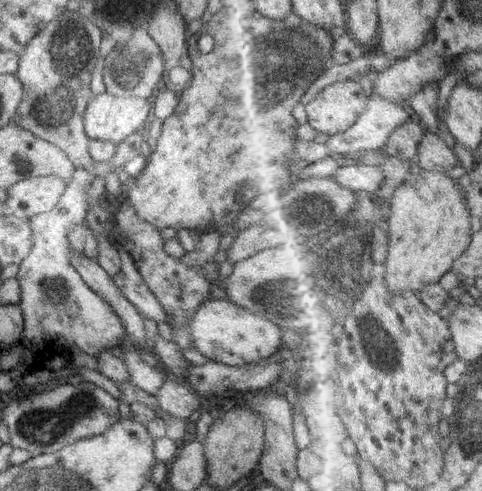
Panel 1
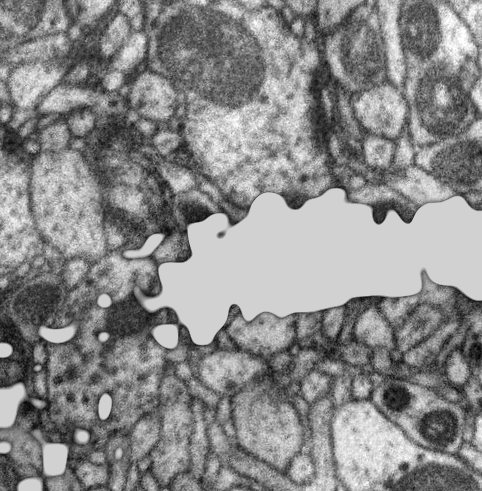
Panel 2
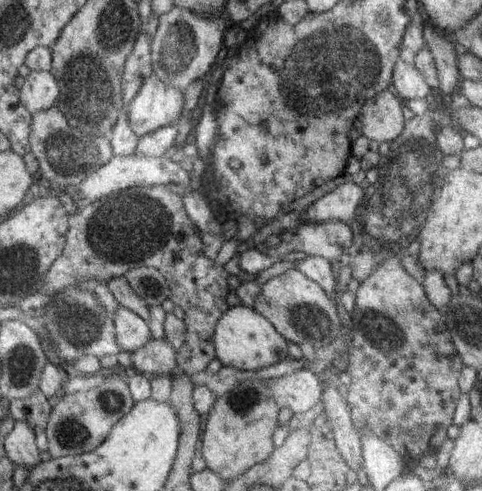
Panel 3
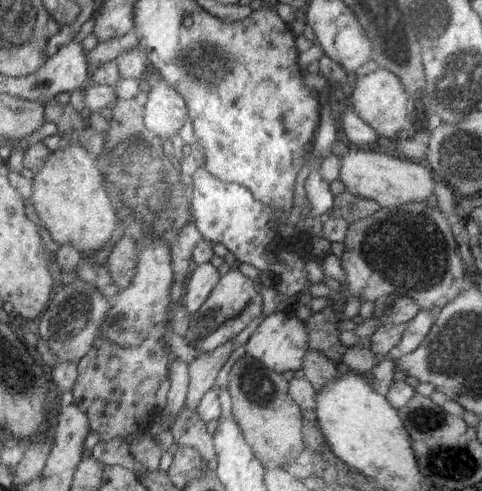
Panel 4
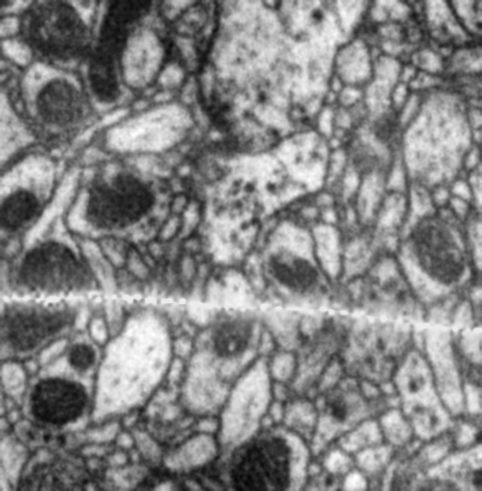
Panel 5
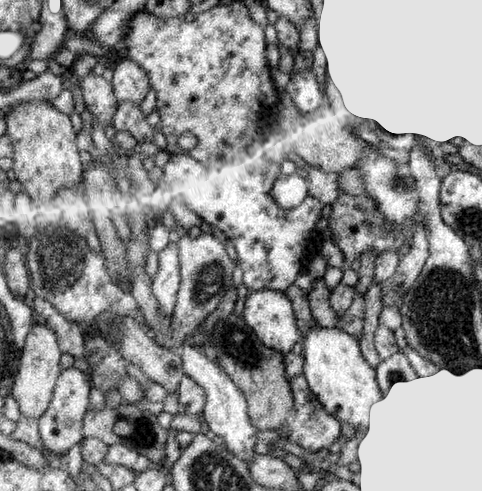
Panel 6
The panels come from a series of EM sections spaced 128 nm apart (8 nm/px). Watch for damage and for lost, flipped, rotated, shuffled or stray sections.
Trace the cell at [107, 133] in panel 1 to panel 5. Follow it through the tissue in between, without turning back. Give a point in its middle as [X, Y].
[141, 55]

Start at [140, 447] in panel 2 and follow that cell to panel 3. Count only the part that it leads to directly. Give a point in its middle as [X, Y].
[347, 440]

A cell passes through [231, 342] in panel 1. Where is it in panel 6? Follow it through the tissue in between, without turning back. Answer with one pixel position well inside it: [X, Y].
[270, 314]

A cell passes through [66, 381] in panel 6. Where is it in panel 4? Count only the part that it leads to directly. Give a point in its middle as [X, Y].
[72, 429]

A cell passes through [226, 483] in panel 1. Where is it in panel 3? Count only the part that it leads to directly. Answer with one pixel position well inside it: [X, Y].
[237, 437]

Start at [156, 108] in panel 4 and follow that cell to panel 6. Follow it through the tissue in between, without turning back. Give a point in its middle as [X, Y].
[131, 82]

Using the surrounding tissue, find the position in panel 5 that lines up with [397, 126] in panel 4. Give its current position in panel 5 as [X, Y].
[123, 88]

